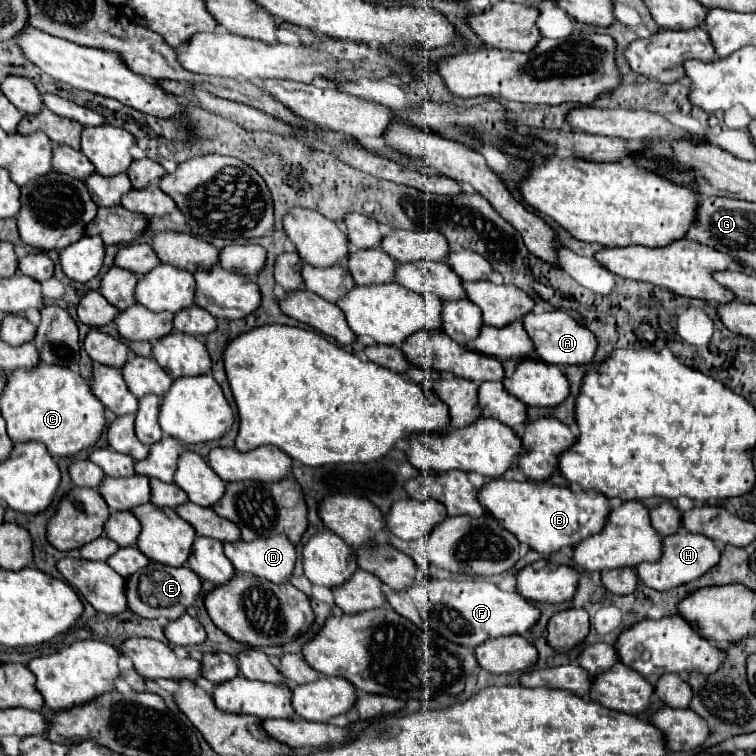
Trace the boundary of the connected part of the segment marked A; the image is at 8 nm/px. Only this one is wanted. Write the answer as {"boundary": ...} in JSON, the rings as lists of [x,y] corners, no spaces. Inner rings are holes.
{"boundary":[[[564,311],[528,313],[526,319],[522,319],[522,323],[524,323],[530,339],[536,345],[538,357],[546,363],[554,363],[554,365],[560,365],[560,367],[566,367],[566,365],[578,365],[580,367],[580,365],[588,365],[596,355],[596,349],[598,349],[596,335]]]}

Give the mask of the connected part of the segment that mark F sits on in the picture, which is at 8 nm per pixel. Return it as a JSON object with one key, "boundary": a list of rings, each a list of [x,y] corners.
{"boundary":[[[426,579],[424,583],[412,585],[406,591],[386,593],[388,603],[396,613],[410,619],[422,629],[434,629],[446,639],[478,647],[480,643],[504,635],[524,635],[540,619],[540,609],[526,601],[518,593],[506,593],[488,581],[448,581],[448,579]]]}

